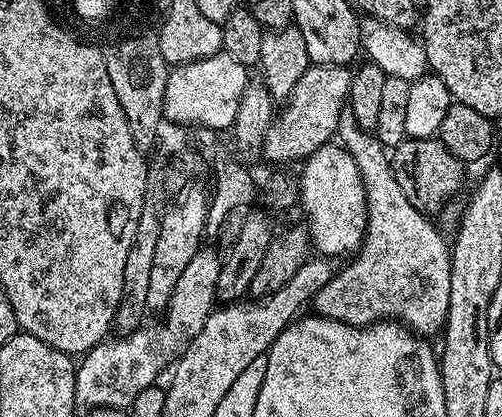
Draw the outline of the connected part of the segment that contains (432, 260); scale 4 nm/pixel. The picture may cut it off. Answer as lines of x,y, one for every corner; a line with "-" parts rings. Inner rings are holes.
352,110
341,112
336,138
340,146
351,153
355,165
359,165
359,173
363,177
365,204
369,214
369,224
365,230
365,241
360,251
348,260
345,268
338,270
315,293
311,307
323,319
339,321
352,327
370,327
372,323
396,321
409,328
418,337
433,337
445,326
447,305
451,301
451,254
450,244
437,232
437,227
428,219
426,212
420,207
411,205
403,193
399,181
395,181
395,173
390,152
377,140
372,131
365,131
357,122

